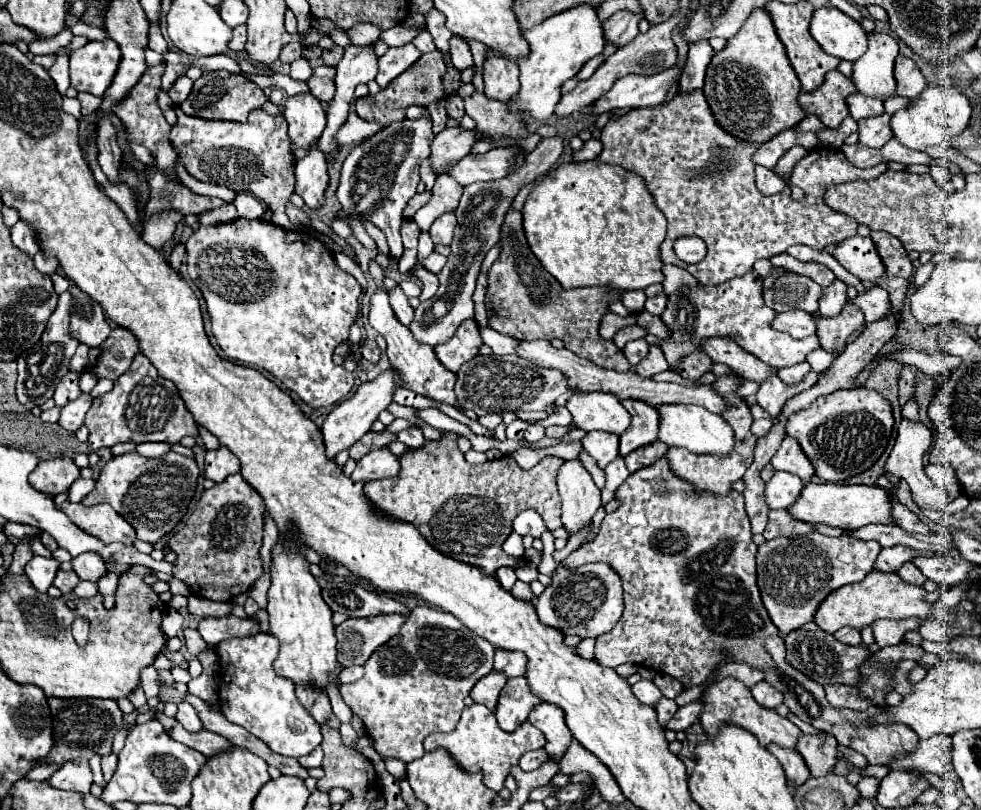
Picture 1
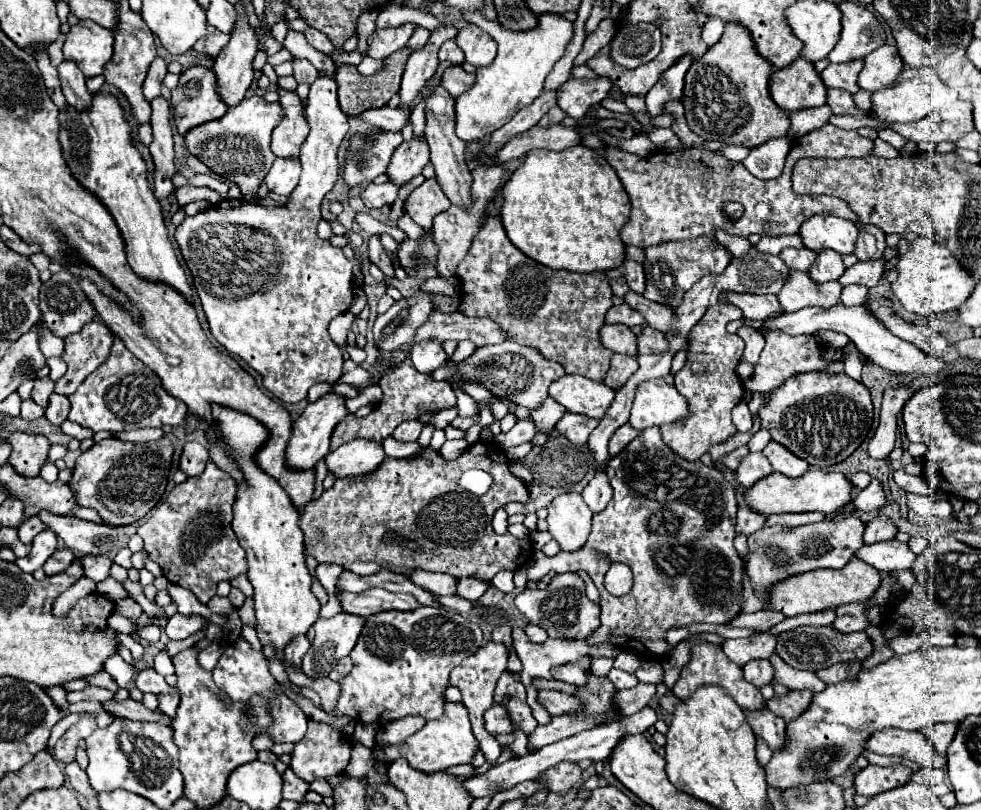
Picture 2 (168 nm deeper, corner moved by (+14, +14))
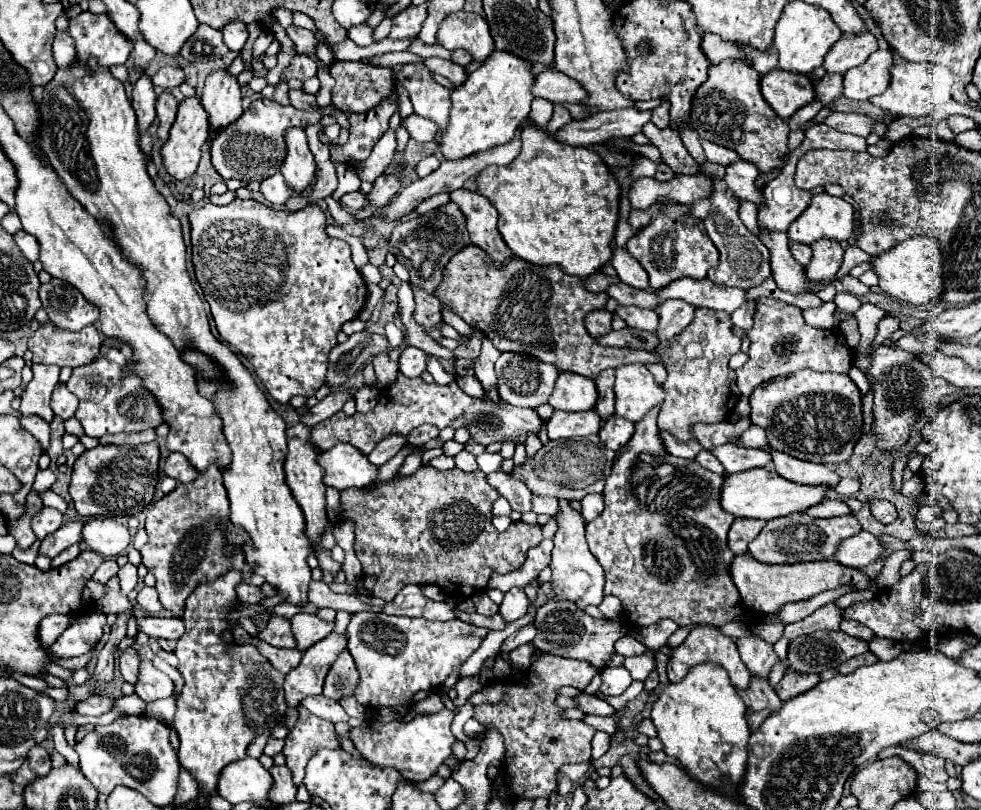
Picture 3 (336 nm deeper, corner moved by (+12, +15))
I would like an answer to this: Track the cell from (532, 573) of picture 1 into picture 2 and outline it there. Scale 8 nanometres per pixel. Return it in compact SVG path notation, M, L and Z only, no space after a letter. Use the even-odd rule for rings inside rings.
M501 571L493 577L491 585L495 585L501 593L513 593L515 591L515 585L513 585L513 571Z

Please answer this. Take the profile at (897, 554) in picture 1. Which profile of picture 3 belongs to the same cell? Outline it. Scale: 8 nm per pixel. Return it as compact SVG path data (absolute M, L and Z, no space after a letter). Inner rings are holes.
M873 500L871 502L871 514L881 522L881 524L891 524L897 520L897 510L891 502L887 500Z

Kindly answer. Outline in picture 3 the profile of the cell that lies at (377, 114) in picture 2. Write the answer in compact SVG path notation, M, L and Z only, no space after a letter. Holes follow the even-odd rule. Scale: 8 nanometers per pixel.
M415 112L411 116L407 116L407 118L403 118L401 124L407 128L407 132L411 134L411 138L415 138L417 142L423 142L423 144L425 142L431 142L433 136L435 136L435 132L437 132L433 120L421 118Z

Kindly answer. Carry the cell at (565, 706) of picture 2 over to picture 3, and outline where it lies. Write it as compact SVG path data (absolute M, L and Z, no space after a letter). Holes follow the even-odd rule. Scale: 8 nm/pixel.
M579 694L579 696L575 696L573 698L575 700L575 704L577 704L577 708L581 710L581 712L585 712L585 714L597 714L597 716L609 716L611 712L615 712L607 702L603 702L603 700L599 700L599 698L595 698L595 696L589 696L589 694Z

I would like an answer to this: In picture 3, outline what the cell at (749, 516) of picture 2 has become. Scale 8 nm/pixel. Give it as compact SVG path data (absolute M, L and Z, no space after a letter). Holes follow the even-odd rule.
M735 518L731 530L729 530L729 548L735 554L745 554L747 544L759 536L763 530L765 520L751 520L751 518Z

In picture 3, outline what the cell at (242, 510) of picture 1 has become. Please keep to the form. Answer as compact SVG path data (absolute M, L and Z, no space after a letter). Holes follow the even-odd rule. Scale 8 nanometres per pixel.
M215 464L201 472L193 482L177 484L173 492L149 506L145 518L145 532L149 540L141 548L141 556L143 564L157 578L155 588L159 590L159 600L165 610L181 616L187 596L199 584L215 582L217 576L245 566L245 554L239 548L237 552L227 554L227 530L221 528L221 522L229 516L227 490Z

